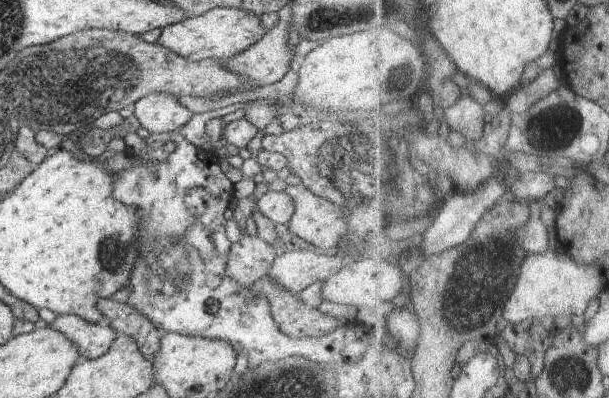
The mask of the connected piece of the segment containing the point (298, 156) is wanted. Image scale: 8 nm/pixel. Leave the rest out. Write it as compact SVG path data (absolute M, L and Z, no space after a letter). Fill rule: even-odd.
M301 126L283 134L267 134L262 148L269 152L285 154L289 158L289 168L303 174L303 170L325 170L317 162L317 152L327 142L327 128Z

